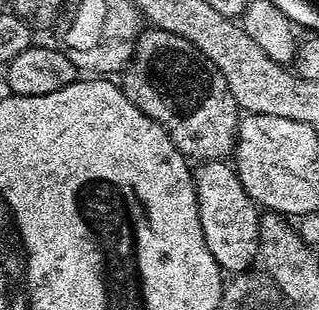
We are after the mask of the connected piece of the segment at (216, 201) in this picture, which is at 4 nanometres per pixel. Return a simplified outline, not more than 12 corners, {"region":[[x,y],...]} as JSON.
{"region":[[228,160],[192,170],[203,239],[226,274],[258,260],[259,209]]}

